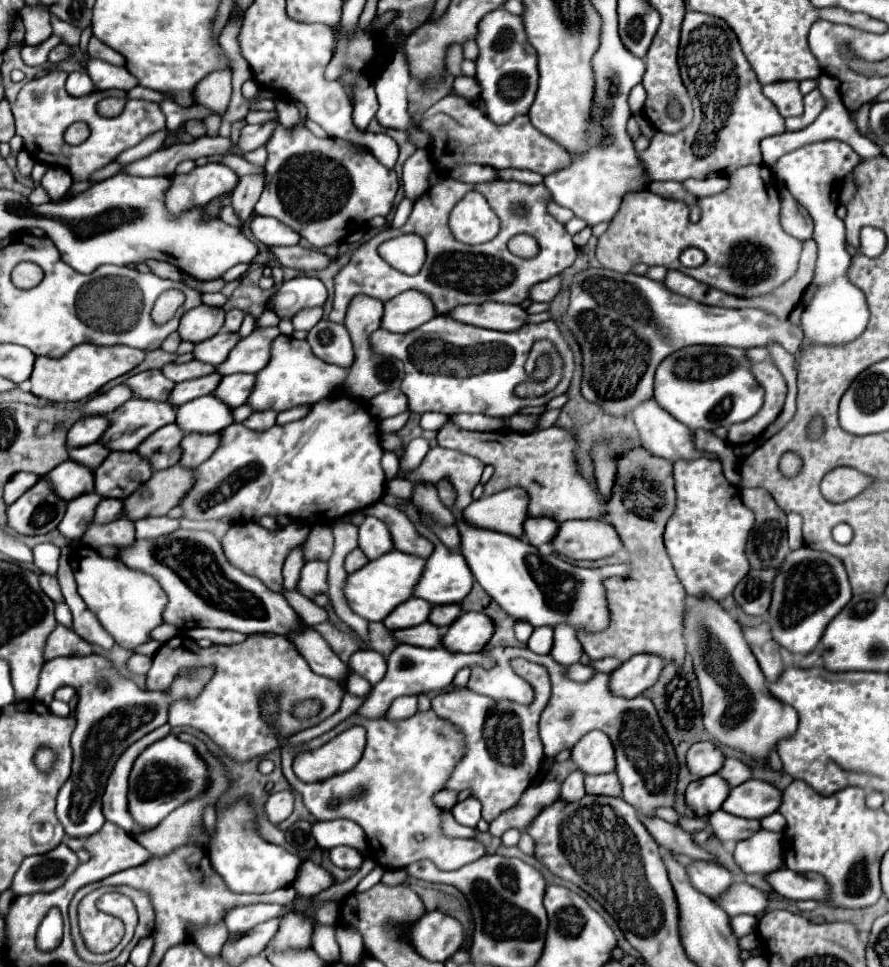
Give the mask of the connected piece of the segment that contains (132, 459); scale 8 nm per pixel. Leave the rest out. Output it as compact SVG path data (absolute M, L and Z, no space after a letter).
M112 452L94 470L96 494L102 498L128 498L152 476L152 466L138 452Z

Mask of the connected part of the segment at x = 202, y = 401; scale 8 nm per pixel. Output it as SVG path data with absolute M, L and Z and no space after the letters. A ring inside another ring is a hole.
M214 394L196 398L176 410L176 424L188 432L220 432L234 424L232 410Z

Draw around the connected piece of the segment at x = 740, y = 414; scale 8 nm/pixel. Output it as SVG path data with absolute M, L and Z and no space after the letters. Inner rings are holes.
M694 346L694 348L682 348L680 352L674 352L660 364L656 370L656 388L654 396L656 402L668 410L676 420L686 424L690 430L716 430L718 426L730 426L736 422L746 422L750 420L760 408L762 408L762 398L764 390L754 378L750 370L752 362L748 360L746 352L740 348L716 348L716 346Z

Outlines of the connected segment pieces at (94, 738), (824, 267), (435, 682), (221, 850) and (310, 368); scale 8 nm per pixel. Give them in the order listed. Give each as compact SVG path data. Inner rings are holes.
M98 654L52 658L44 664L36 690L37 701L49 705L56 688L60 686L72 686L78 694L78 706L74 714L76 728L72 732L72 774L64 782L56 798L56 814L68 836L90 836L102 828L102 824L106 822L102 814L102 794L120 754L148 732L166 724L172 700L196 696L198 690L210 680L210 676L212 668L198 668L186 672L176 680L176 684L172 684L170 694L160 694L140 690L132 678L116 672L112 660ZM102 682L106 684L106 688L100 688Z
M826 140L826 142L808 144L800 150L794 150L790 154L782 156L772 166L774 178L780 184L784 184L790 190L790 194L794 196L794 200L810 212L810 216L814 220L812 240L818 246L818 260L816 260L814 278L812 278L812 286L816 286L816 290L800 318L800 326L804 330L804 342L798 348L798 352L794 354L796 364L808 346L848 344L848 342L856 340L866 330L866 324L870 318L864 294L848 280L848 268L850 268L852 256L846 252L844 222L836 216L840 184L846 178L846 174L852 172L856 162L858 162L856 152L848 144L838 142L838 140Z
M398 644L392 654L388 656L388 672L380 684L372 688L370 698L364 702L364 706L358 710L362 716L382 716L394 698L408 696L408 694L422 694L432 690L444 690L452 684L458 670L464 666L482 666L492 668L496 662L488 654L462 654L462 652L450 652L446 648L420 648L412 644Z
M240 800L232 804L226 812L218 814L216 834L210 838L212 844L208 848L212 868L224 878L232 892L272 892L284 886L290 886L298 874L302 860L288 850L262 840L256 832L254 812L248 800Z
M280 334L272 342L272 358L264 370L256 374L256 388L252 390L248 404L254 410L288 410L294 406L316 404L324 396L328 396L334 388L340 388L348 376L348 368L340 368L312 356L306 340L296 340L292 336Z

